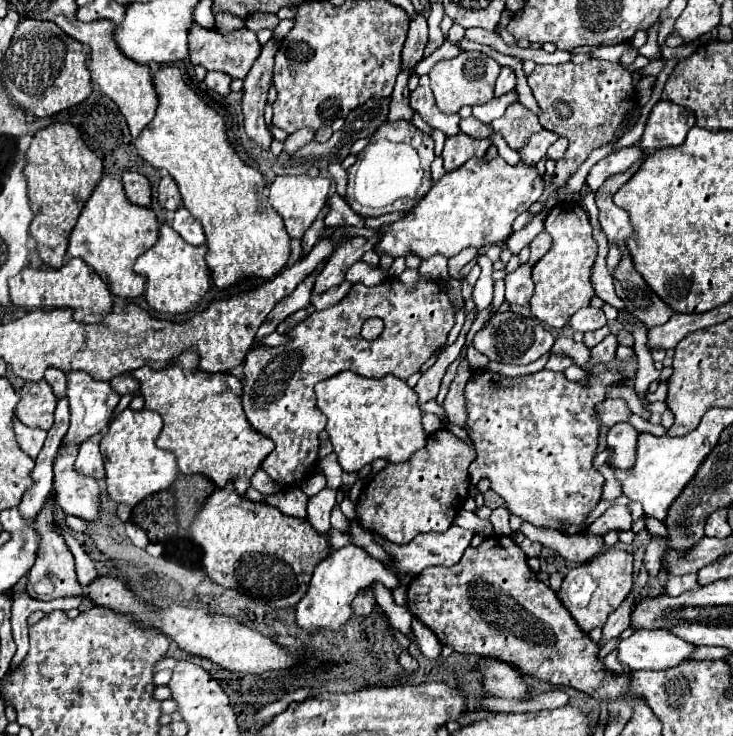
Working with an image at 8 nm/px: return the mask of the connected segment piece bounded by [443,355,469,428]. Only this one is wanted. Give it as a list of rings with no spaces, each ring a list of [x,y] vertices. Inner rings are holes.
[[[464,355],[457,370],[457,376],[453,378],[449,392],[445,396],[443,408],[447,412],[447,418],[451,424],[457,424],[461,428],[467,428],[467,410],[465,410],[465,384],[469,382],[469,372],[465,365],[469,365],[469,361]]]

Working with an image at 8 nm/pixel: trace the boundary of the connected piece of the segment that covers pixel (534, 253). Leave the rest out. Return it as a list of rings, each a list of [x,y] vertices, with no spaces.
[[[543,230],[540,232],[530,243],[530,257],[527,263],[531,266],[531,270],[533,265],[540,260],[549,250],[552,244],[552,238]]]

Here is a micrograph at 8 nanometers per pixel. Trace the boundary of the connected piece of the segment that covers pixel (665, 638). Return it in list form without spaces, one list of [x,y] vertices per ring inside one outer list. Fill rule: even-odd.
[[[641,628],[619,644],[619,660],[629,670],[669,670],[687,660],[697,646],[663,628]]]

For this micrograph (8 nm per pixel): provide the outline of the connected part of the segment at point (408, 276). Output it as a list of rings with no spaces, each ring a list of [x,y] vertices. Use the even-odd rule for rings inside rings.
[[[405,270],[399,280],[401,280],[401,284],[403,284],[407,290],[415,290],[417,284],[419,284],[419,280],[421,280],[421,274],[419,274],[417,270]]]

